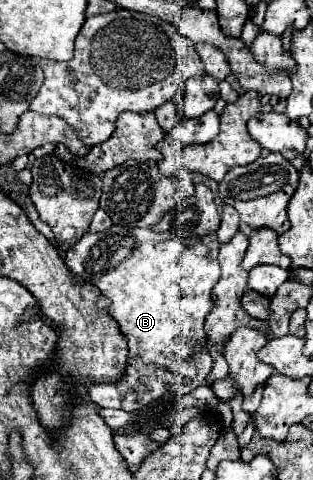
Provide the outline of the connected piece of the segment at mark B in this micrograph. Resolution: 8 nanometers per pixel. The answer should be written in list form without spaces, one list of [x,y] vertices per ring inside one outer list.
[[[111,226],[109,230],[105,230],[105,234],[91,234],[87,232],[67,254],[65,254],[65,264],[71,272],[73,278],[77,280],[83,280],[83,282],[89,282],[93,286],[97,286],[101,290],[101,294],[105,294],[109,300],[111,300],[111,306],[109,306],[109,312],[111,316],[119,322],[119,328],[121,328],[121,334],[125,336],[127,340],[127,368],[125,368],[125,374],[123,374],[123,382],[109,382],[109,384],[97,384],[97,382],[91,382],[89,384],[89,398],[93,404],[97,404],[99,408],[121,408],[121,410],[139,410],[141,406],[147,406],[149,402],[161,398],[163,394],[167,392],[174,392],[177,397],[184,396],[193,392],[197,386],[201,386],[207,378],[207,374],[211,372],[213,368],[213,358],[209,356],[207,352],[207,338],[205,338],[205,332],[203,332],[203,324],[205,324],[205,314],[209,314],[209,310],[213,308],[213,300],[211,300],[211,290],[213,286],[217,284],[217,278],[221,274],[219,266],[217,266],[217,254],[219,254],[219,246],[217,246],[217,234],[207,234],[205,238],[201,238],[199,242],[195,244],[189,244],[187,240],[171,234],[171,232],[153,232],[151,228],[123,228],[123,226]]]

